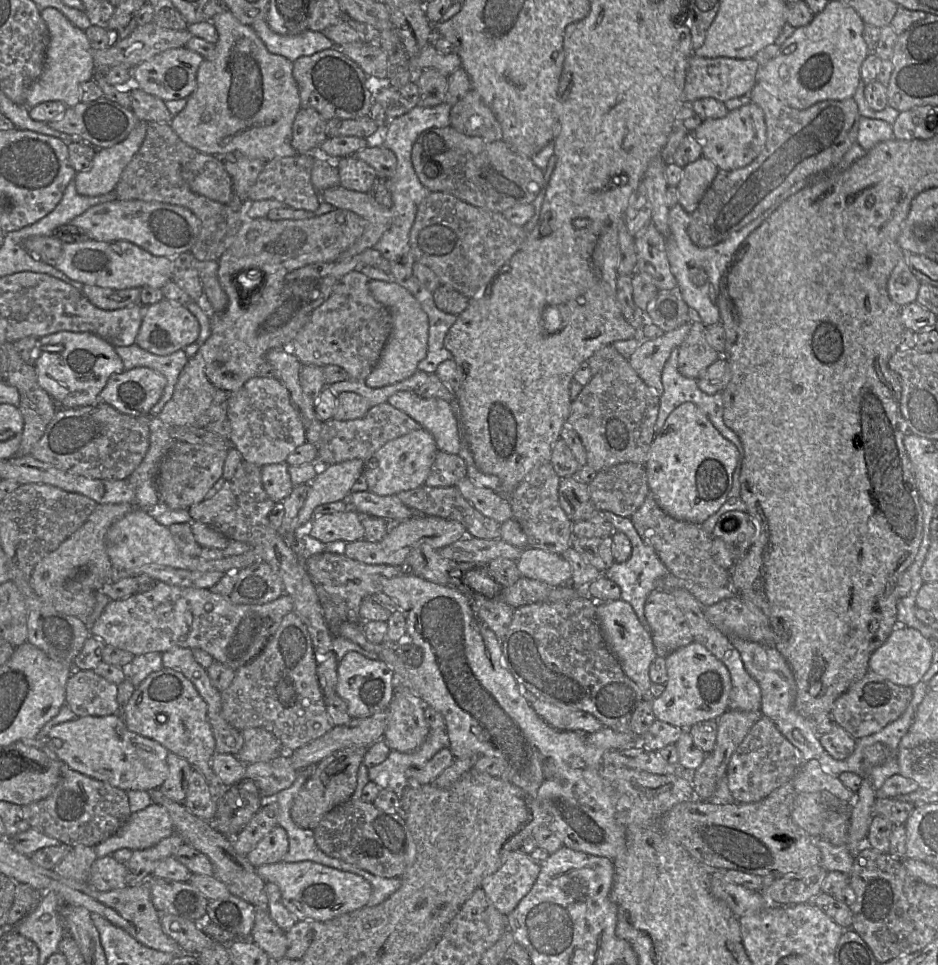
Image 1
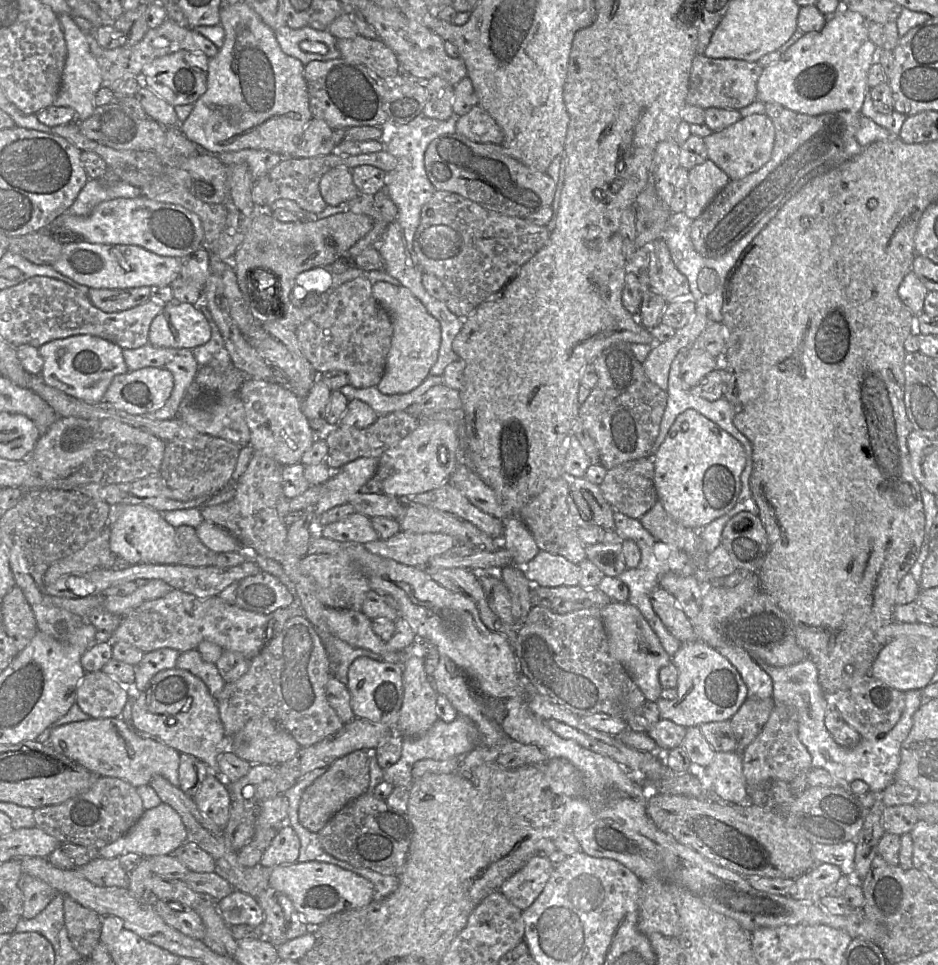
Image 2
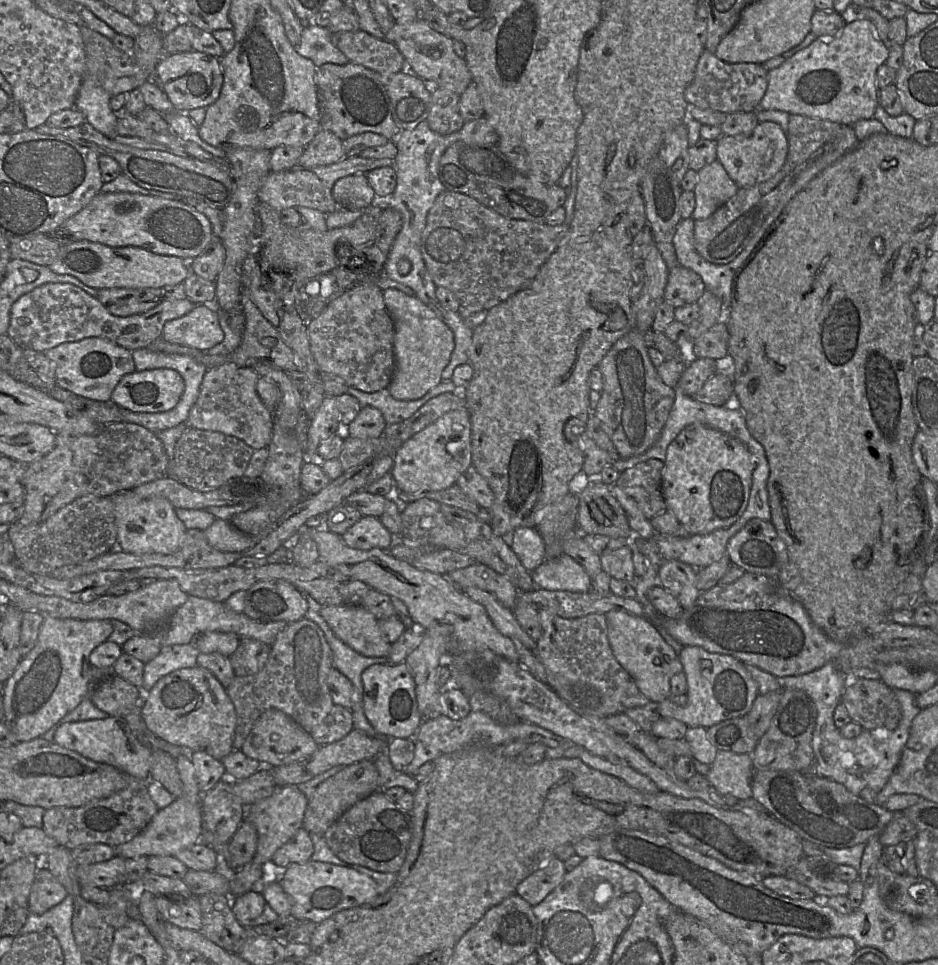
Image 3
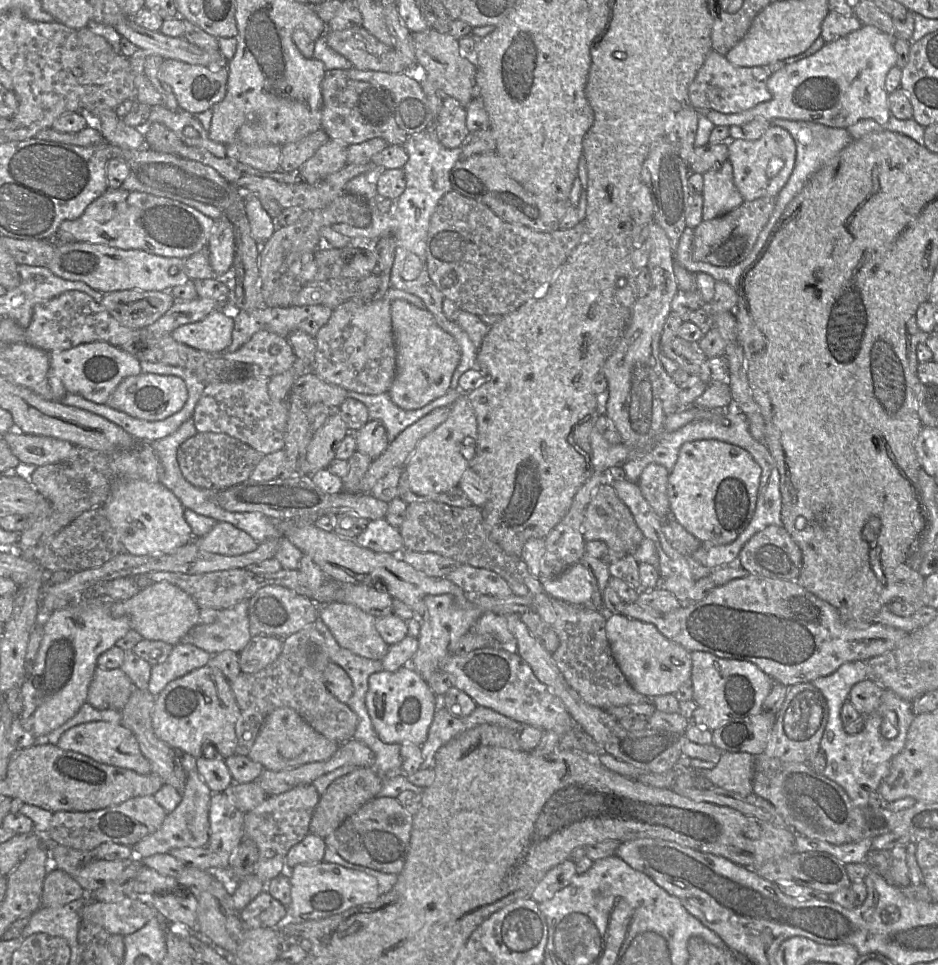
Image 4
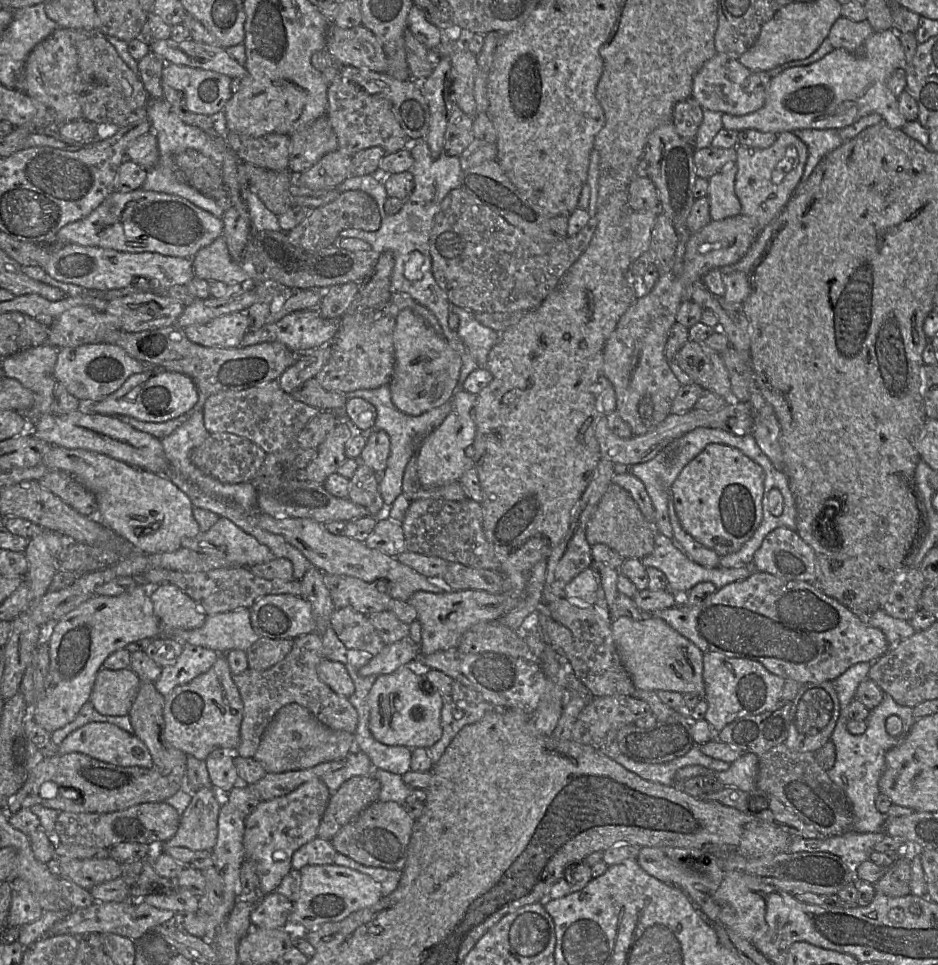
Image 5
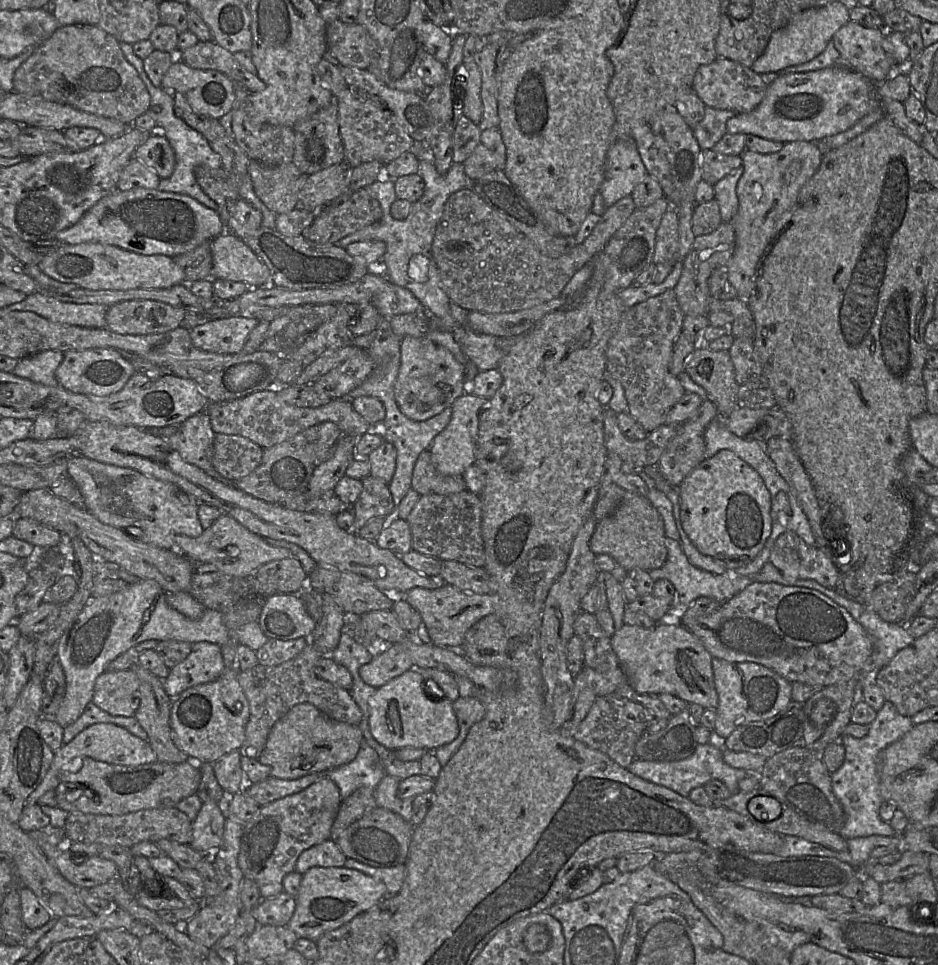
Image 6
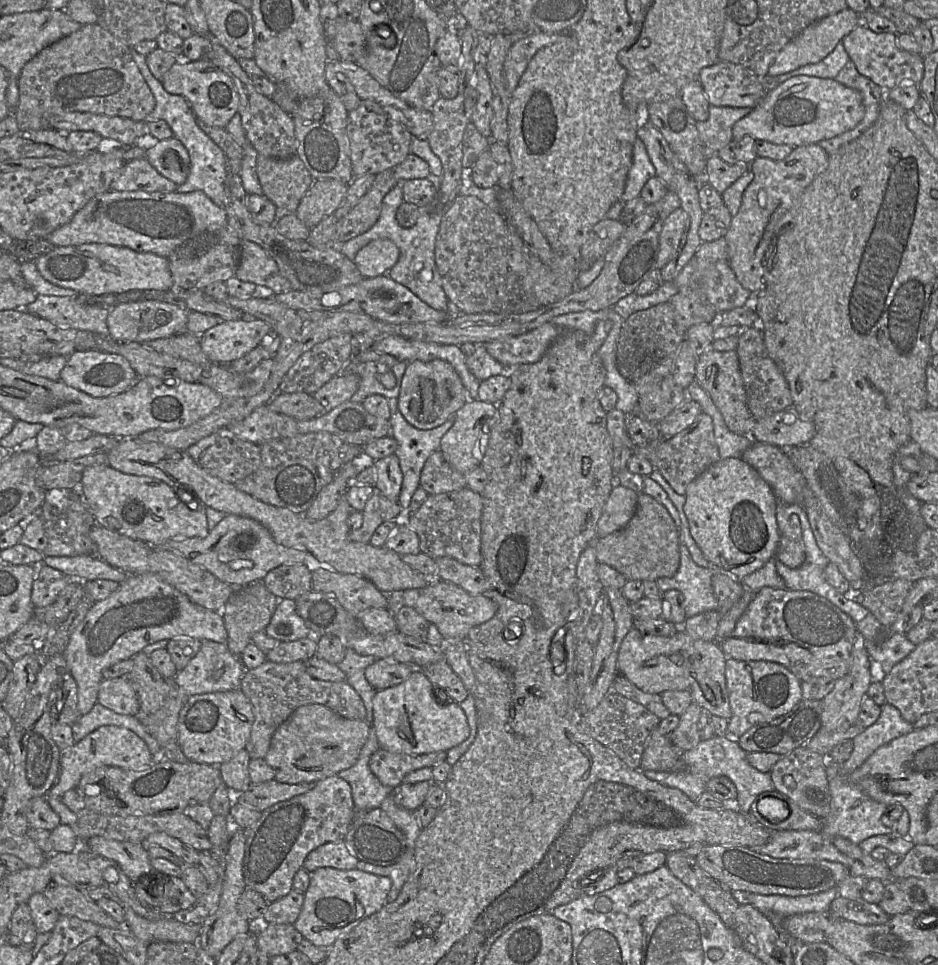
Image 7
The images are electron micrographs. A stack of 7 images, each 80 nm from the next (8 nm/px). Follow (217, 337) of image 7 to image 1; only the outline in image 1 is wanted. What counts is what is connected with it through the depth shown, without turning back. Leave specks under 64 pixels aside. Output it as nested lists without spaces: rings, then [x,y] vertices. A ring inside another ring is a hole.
[[[164,298],[157,303],[143,306],[143,319],[135,341],[142,349],[165,356],[184,349],[198,340],[199,322],[185,305]]]

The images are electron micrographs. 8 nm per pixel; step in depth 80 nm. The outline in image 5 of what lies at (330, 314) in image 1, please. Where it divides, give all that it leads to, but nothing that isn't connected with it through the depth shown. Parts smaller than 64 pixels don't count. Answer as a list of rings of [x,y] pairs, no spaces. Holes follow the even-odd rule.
[[[365,311],[347,313],[338,322],[338,330],[329,342],[330,357],[316,375],[319,384],[326,390],[346,395],[355,390],[374,389],[389,384],[396,363],[393,341],[395,317],[384,311]]]

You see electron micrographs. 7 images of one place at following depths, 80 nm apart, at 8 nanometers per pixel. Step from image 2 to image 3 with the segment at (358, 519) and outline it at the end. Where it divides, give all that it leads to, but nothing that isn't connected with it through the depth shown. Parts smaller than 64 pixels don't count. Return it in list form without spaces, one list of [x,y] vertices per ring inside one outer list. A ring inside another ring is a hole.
[[[363,515],[341,538],[348,546],[360,550],[373,548],[388,550],[396,541],[396,537],[390,533],[379,518]]]

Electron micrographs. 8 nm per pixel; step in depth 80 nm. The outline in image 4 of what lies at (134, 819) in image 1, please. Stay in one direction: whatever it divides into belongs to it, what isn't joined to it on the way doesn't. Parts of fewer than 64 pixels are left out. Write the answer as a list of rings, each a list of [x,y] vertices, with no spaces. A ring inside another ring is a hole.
[[[197,769],[187,772],[185,790],[179,805],[165,817],[161,827],[132,846],[135,858],[144,859],[156,854],[168,854],[176,848],[199,848],[208,845],[210,836],[209,807],[213,792]]]

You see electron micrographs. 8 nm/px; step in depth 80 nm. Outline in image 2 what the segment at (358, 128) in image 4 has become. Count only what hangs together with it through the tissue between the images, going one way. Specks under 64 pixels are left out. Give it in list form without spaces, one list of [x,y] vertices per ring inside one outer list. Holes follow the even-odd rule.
[[[343,57],[327,61],[311,61],[304,66],[309,106],[312,116],[324,120],[333,129],[358,126],[383,126],[388,116],[383,105],[382,80],[365,65]]]

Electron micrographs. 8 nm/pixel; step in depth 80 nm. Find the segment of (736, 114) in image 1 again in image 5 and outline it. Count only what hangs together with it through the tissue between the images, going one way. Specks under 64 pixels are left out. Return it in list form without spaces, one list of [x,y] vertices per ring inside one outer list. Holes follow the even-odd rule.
[[[782,132],[768,148],[737,145],[736,152],[734,187],[741,204],[741,214],[754,218],[761,231],[776,219],[797,188],[807,161],[808,148],[792,132]]]

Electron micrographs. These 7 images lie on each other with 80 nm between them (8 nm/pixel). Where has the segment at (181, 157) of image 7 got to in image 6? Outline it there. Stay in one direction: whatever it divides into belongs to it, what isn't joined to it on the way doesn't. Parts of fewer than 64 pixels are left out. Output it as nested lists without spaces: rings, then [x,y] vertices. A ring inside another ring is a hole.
[[[149,134],[136,148],[133,157],[154,170],[162,179],[169,178],[175,169],[175,153],[164,136]]]

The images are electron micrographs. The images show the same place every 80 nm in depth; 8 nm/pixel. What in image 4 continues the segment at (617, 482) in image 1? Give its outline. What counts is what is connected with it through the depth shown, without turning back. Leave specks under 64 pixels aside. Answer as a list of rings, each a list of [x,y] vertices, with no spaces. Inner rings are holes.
[[[651,463],[644,468],[637,481],[643,497],[648,501],[654,512],[663,519],[669,513],[668,474],[669,472],[664,466]]]

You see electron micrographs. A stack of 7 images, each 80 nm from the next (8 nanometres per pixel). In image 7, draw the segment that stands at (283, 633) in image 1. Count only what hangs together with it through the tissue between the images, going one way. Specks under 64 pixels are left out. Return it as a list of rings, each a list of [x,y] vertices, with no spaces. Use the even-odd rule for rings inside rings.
[[[266,661],[260,666],[246,670],[240,690],[252,705],[254,721],[245,749],[251,759],[264,759],[277,728],[300,706],[321,704],[342,717],[365,719],[366,709],[355,689],[346,681],[332,682],[313,678],[306,669],[305,661],[276,663]]]

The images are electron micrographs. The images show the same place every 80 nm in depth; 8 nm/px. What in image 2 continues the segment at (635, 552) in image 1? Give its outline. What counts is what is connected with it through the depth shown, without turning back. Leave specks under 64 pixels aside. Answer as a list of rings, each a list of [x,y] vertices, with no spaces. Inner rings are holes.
[[[619,511],[613,513],[613,519],[616,533],[624,539],[633,540],[641,552],[641,560],[638,566],[627,568],[618,576],[618,578],[628,586],[629,593],[627,601],[640,610],[658,636],[666,652],[672,657],[680,649],[682,643],[667,630],[659,616],[653,610],[651,594],[656,587],[660,586],[660,579],[667,573],[675,572],[693,575],[691,561],[685,552],[654,538],[650,532],[642,526],[638,519],[628,517]]]

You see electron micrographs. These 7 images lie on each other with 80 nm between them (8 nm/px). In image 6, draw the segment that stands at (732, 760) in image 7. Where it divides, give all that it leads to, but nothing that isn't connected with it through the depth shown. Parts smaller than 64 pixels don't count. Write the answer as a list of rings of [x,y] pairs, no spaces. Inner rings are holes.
[[[712,740],[711,743],[698,744],[693,754],[682,760],[656,762],[634,759],[627,770],[646,781],[667,787],[684,797],[688,797],[692,789],[704,787],[713,779],[725,783],[732,792],[740,791],[739,781],[748,776],[750,772],[728,765],[723,759],[723,749],[724,741],[718,743],[717,740]]]

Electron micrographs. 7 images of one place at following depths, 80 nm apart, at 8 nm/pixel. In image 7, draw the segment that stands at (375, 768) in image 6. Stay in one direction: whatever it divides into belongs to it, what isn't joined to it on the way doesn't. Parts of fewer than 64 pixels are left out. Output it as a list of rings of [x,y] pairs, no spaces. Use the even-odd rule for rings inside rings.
[[[371,728],[356,763],[338,774],[351,786],[357,813],[380,808],[383,800],[392,793],[370,769],[370,758],[379,748],[375,730]]]

